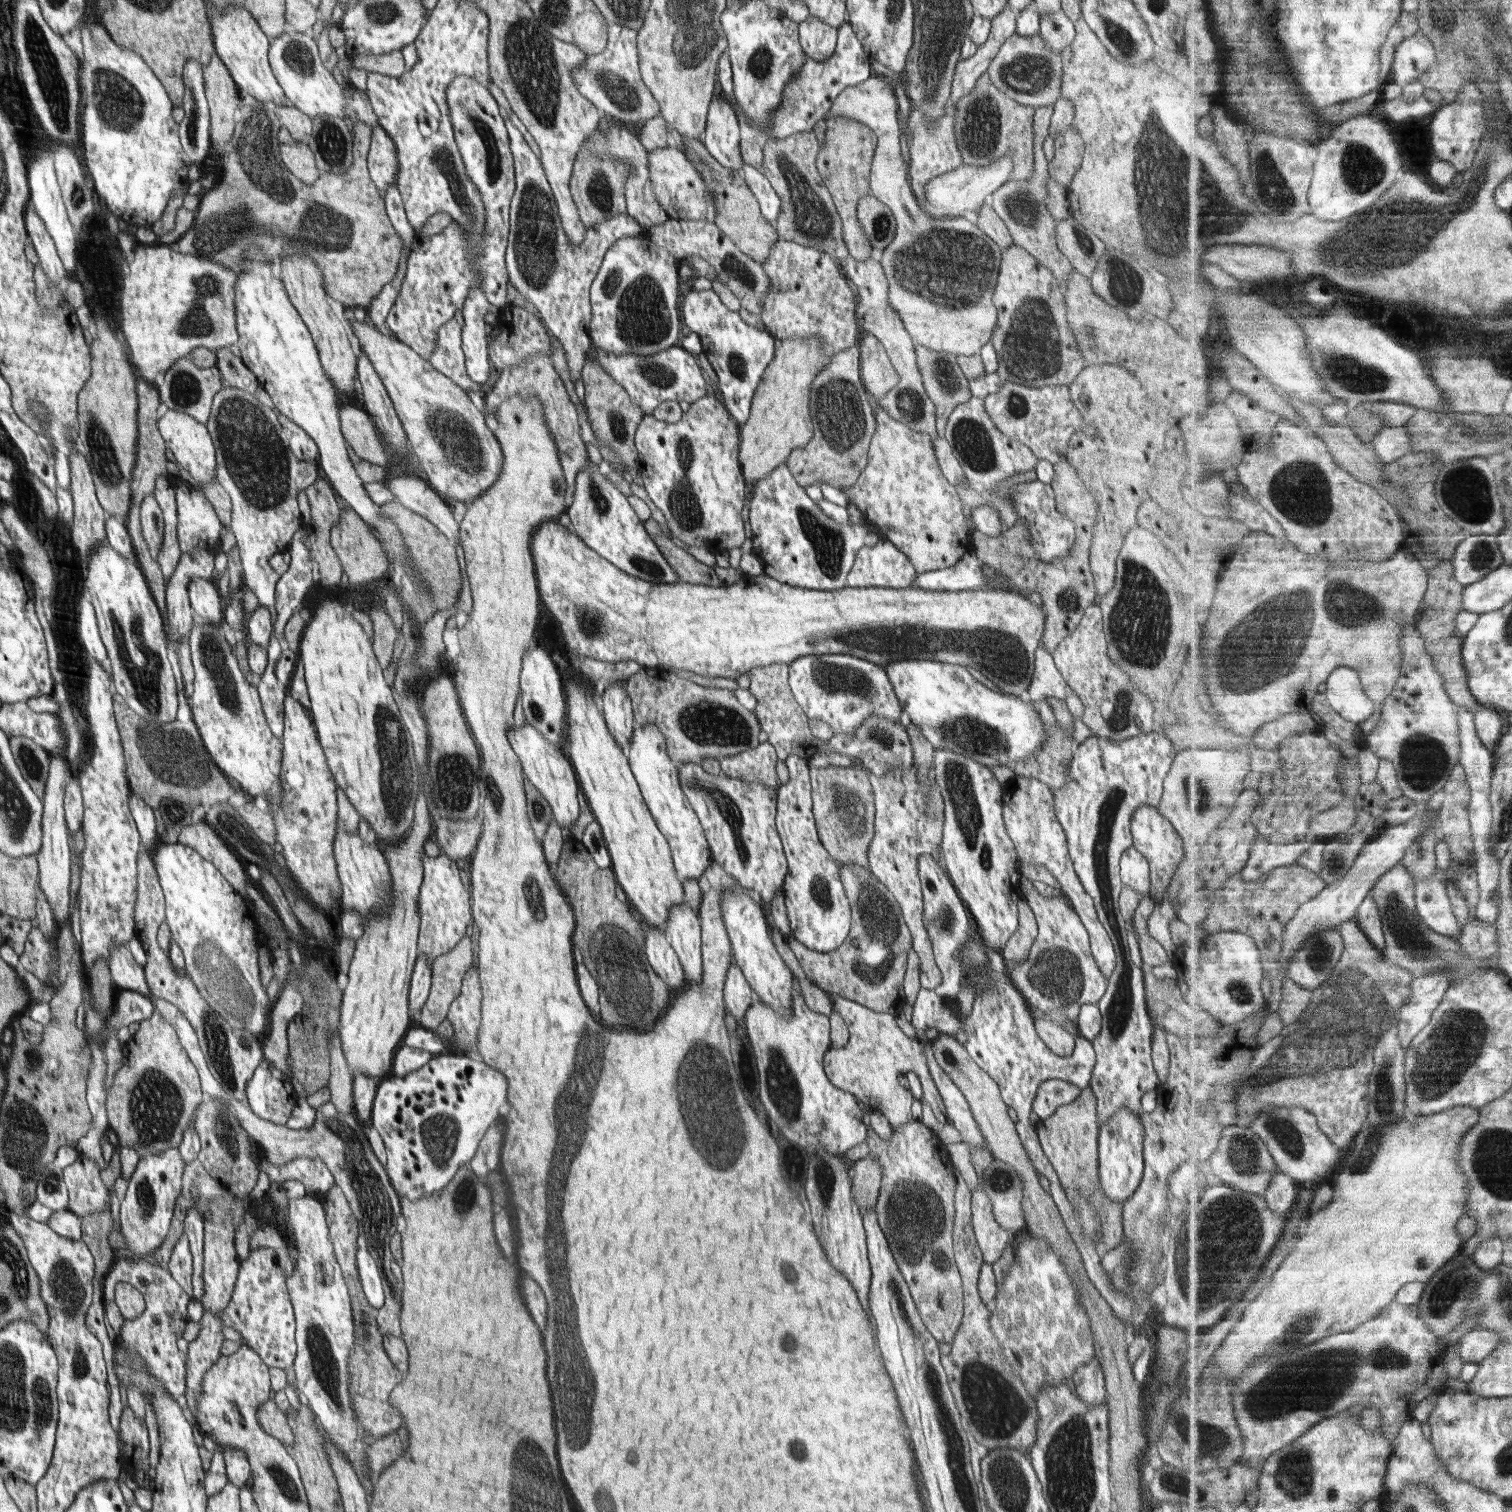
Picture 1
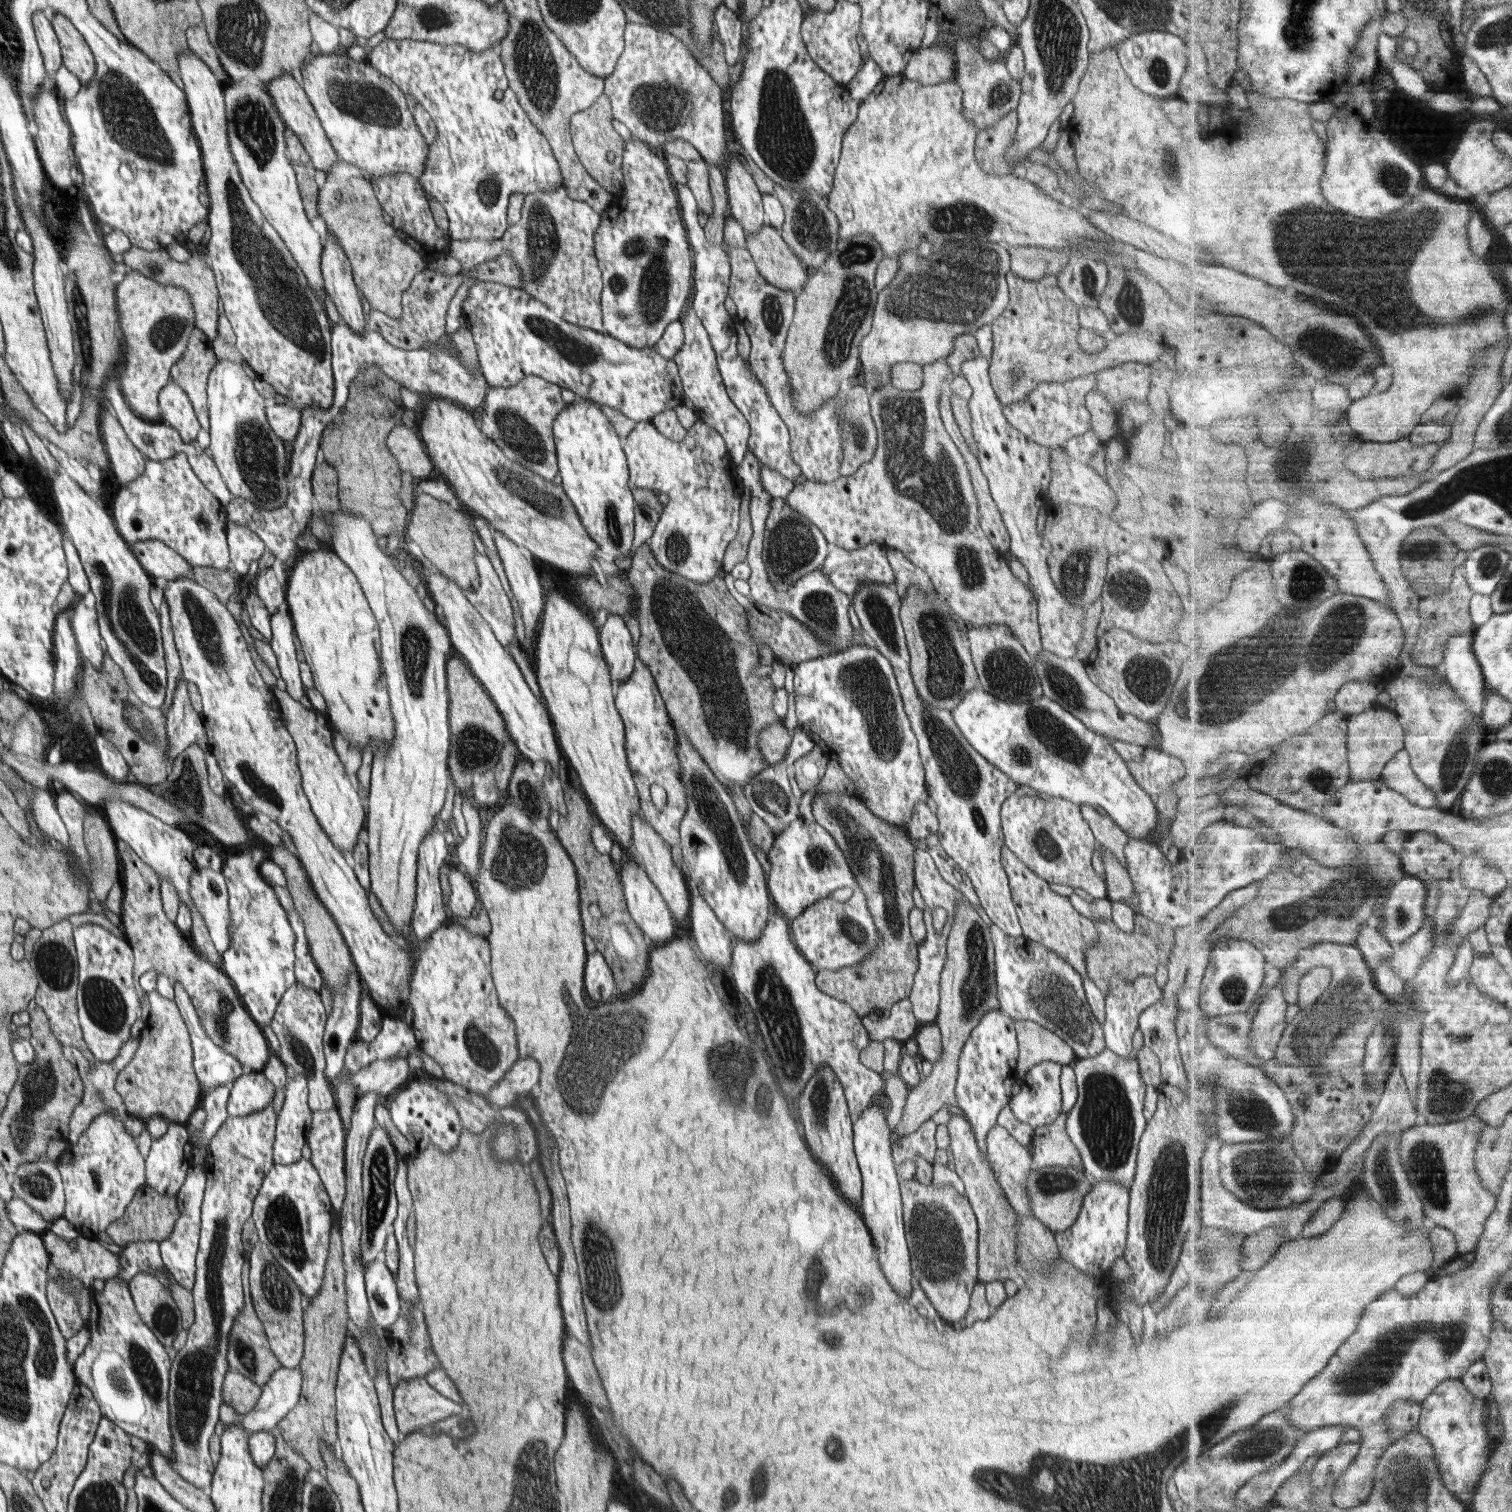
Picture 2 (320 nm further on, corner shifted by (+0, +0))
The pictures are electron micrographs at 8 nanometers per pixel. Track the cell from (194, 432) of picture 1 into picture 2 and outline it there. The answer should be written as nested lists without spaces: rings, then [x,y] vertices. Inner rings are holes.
[[[169,382],[161,390],[162,424],[176,429],[186,443],[196,441],[201,429],[192,400],[176,382]]]

